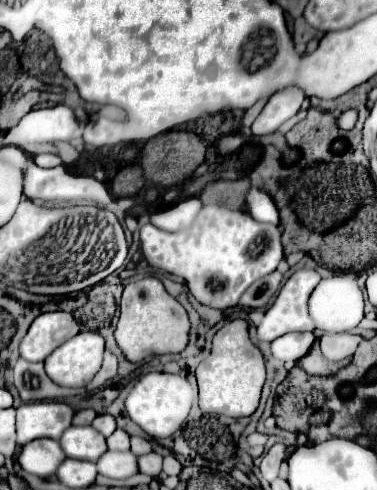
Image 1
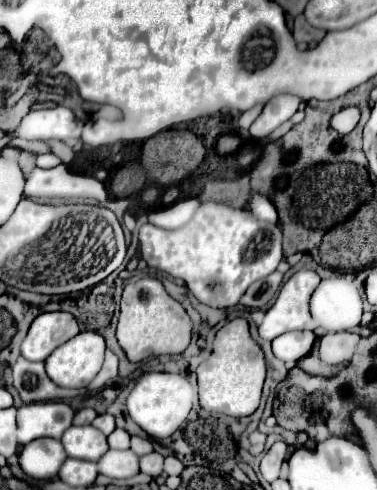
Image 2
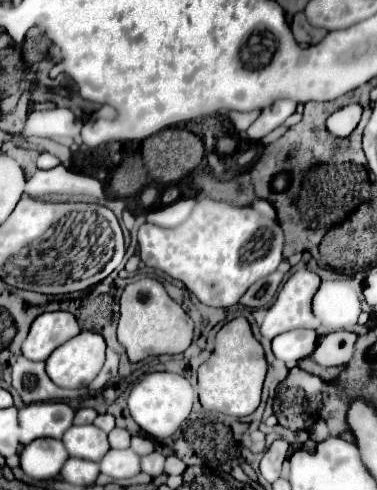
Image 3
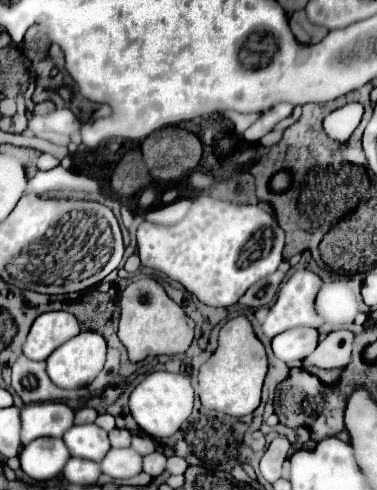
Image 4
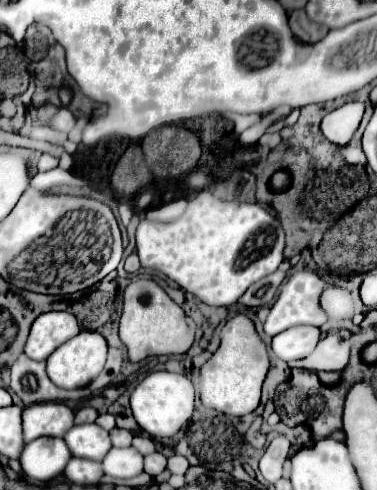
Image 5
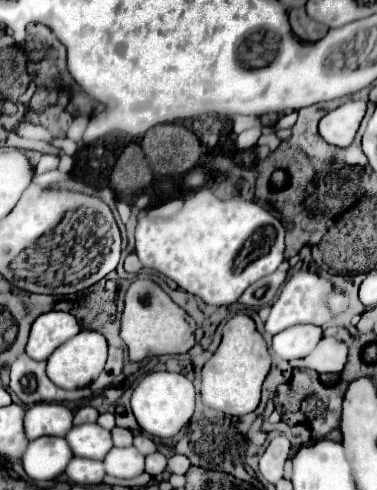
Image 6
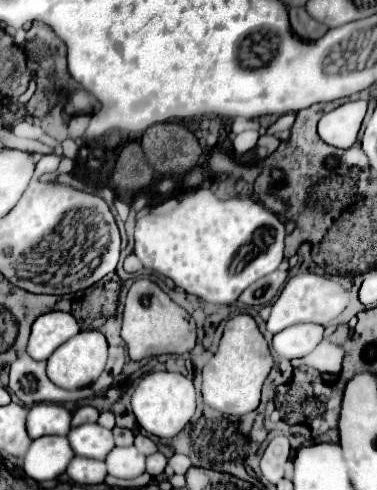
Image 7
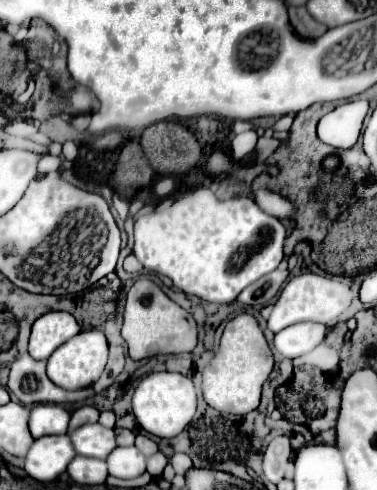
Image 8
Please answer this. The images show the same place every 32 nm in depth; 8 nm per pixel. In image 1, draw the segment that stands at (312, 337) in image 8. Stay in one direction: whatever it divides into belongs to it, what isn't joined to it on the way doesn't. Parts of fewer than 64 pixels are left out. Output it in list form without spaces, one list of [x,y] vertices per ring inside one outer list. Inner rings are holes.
[[[290,332],[272,342],[272,356],[280,362],[298,362],[302,356],[308,354],[312,344],[314,344],[312,332],[296,332],[296,334]]]

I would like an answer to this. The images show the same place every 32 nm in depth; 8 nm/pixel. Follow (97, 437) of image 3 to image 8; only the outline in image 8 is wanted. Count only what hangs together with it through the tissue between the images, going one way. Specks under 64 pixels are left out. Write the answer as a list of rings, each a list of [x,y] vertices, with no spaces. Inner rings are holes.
[[[84,424],[70,434],[72,446],[76,454],[88,458],[106,460],[106,456],[116,448],[114,430],[104,428],[100,424]]]

